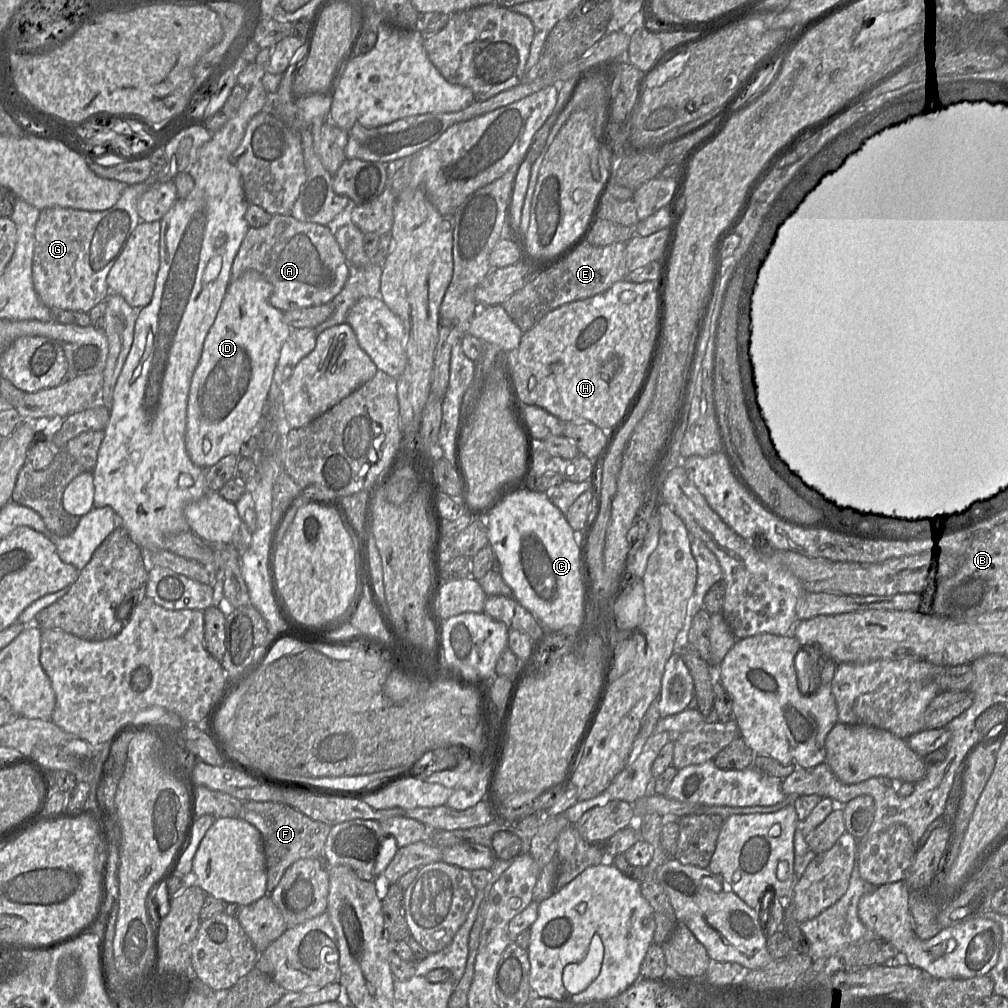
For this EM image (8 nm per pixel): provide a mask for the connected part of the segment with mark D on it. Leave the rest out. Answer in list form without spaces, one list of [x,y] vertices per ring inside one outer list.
[[[248,270],[244,272],[239,278],[231,281],[215,321],[205,338],[201,358],[191,380],[187,402],[187,421],[185,432],[185,445],[189,457],[195,465],[205,470],[209,469],[225,456],[238,455],[241,445],[251,437],[258,437],[263,432],[264,428],[269,424],[269,410],[271,407],[271,401],[273,400],[268,398],[269,392],[274,382],[274,374],[279,361],[281,348],[288,338],[291,330],[295,328],[291,327],[284,320],[284,314],[281,310],[271,305],[270,297],[272,292],[272,284],[268,282],[260,273],[255,270]]]

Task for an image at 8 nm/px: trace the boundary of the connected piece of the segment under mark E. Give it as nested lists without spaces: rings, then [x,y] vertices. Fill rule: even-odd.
[[[588,241],[584,242],[563,262],[546,271],[535,273],[532,280],[502,304],[503,308],[525,333],[554,309],[607,291],[616,282],[626,279],[630,272],[626,265],[625,244],[596,246]]]

